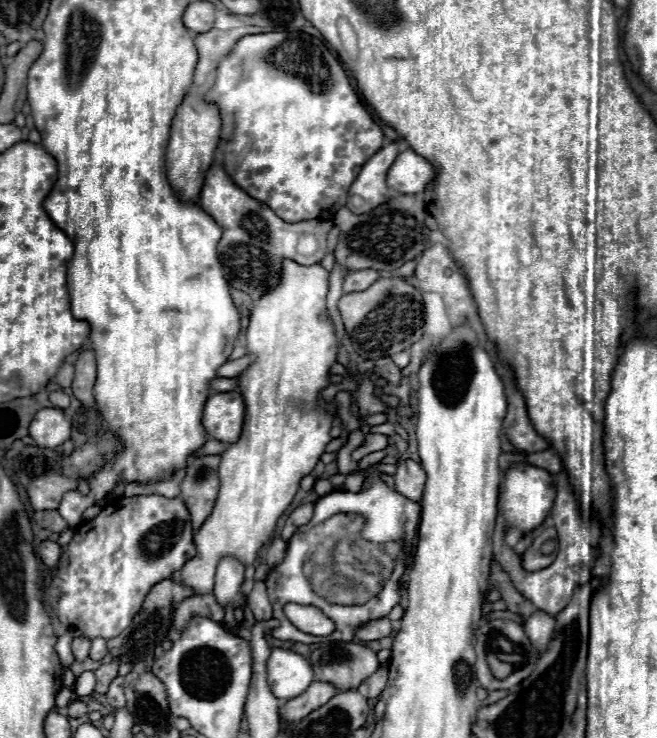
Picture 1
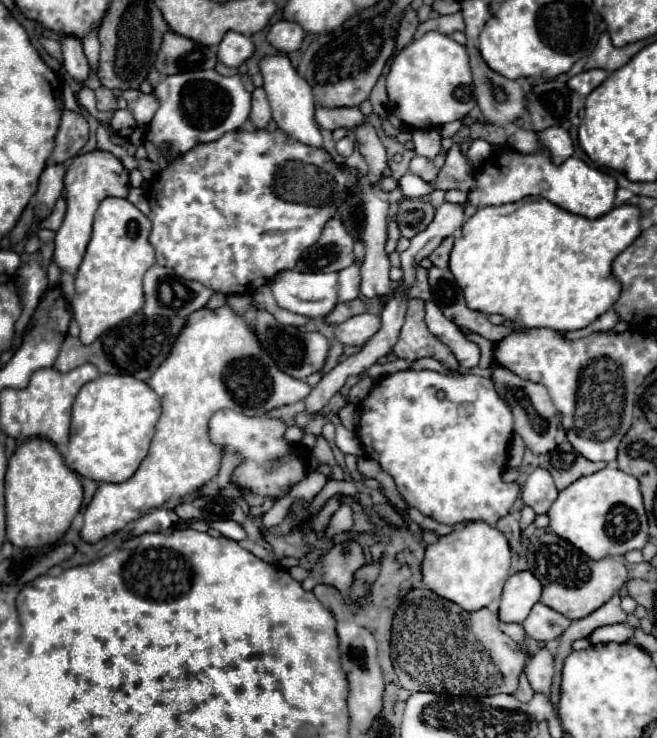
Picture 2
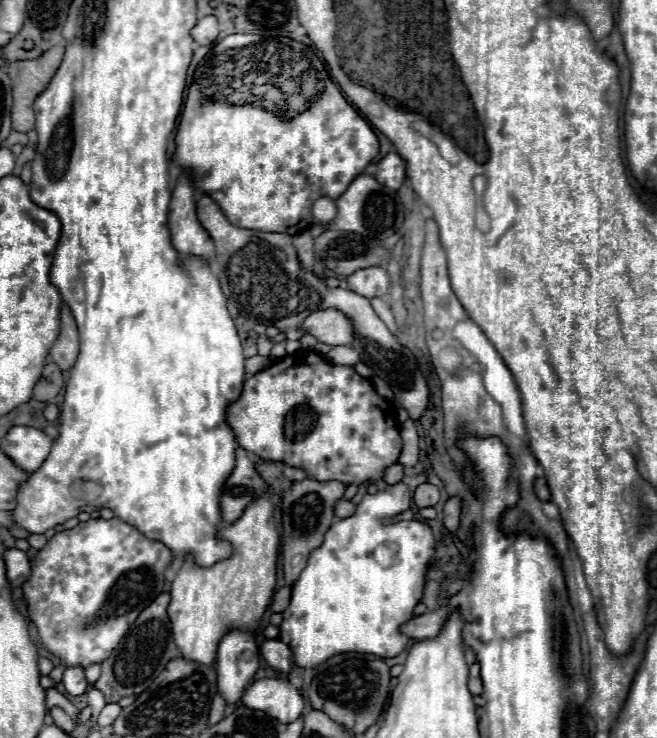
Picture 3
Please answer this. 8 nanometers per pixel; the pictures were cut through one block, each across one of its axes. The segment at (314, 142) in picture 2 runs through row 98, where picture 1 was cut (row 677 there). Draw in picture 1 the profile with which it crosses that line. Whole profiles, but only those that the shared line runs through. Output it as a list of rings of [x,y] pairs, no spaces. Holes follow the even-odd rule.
[[[272,648],[268,658],[268,684],[276,698],[292,700],[314,682],[310,660],[286,648]]]

